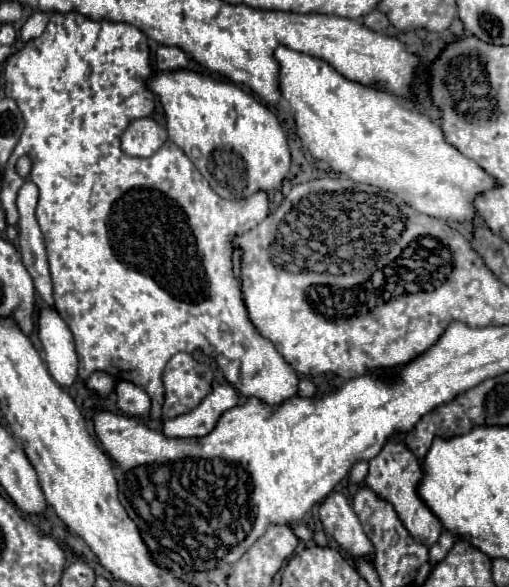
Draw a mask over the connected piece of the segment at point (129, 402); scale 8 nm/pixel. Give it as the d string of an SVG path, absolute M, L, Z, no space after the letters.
M120 381L116 385L117 407L123 414L134 412L134 416L148 417L150 415L150 397L148 393L134 385L132 381Z

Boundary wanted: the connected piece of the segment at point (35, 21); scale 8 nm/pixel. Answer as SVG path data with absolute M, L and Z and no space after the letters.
M34 11L34 13L28 17L28 21L24 23L22 31L20 31L22 41L30 41L30 39L40 37L42 31L46 29L46 25L48 25L48 19L50 19L50 15L48 15L46 11Z

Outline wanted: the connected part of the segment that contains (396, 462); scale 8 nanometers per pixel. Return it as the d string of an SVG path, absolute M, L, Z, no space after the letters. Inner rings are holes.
M392 437L384 447L382 453L378 453L378 457L370 459L370 471L364 479L366 489L374 489L374 493L378 493L378 497L382 497L384 501L390 501L394 505L394 511L398 513L402 525L406 525L408 533L422 545L432 547L440 533L442 533L442 525L440 521L432 515L432 511L420 501L418 493L416 493L416 485L420 483L422 477L422 469L418 459L414 457L414 453L410 453L410 449L406 449L404 439Z

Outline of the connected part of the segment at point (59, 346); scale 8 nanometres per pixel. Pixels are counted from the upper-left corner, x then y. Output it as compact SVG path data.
M44 307L38 315L38 337L46 355L50 375L58 385L70 387L78 375L74 339L66 321L52 307Z

